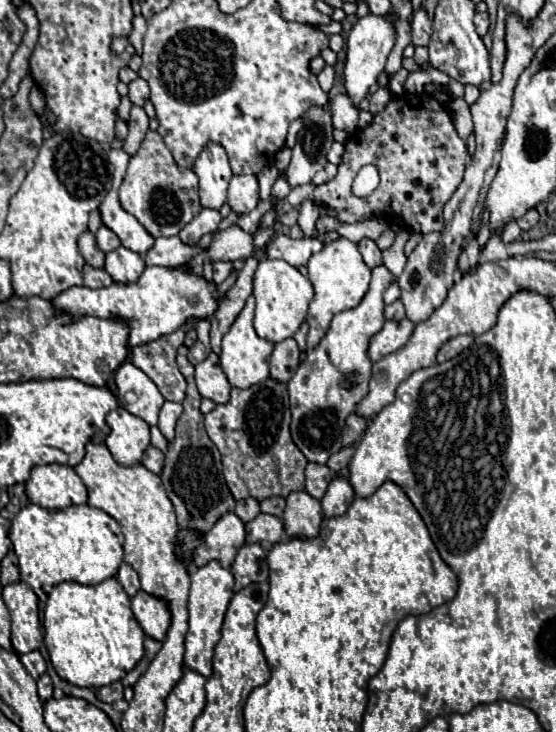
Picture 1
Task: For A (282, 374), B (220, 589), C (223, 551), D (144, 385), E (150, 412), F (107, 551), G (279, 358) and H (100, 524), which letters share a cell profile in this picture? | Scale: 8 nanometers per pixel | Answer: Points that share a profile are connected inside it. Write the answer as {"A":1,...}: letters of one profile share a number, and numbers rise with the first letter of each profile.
{"A":1,"B":2,"C":3,"D":4,"E":4,"F":5,"G":1,"H":5}

